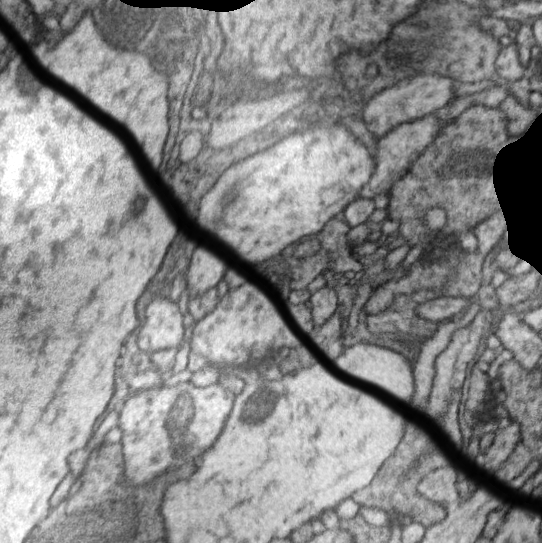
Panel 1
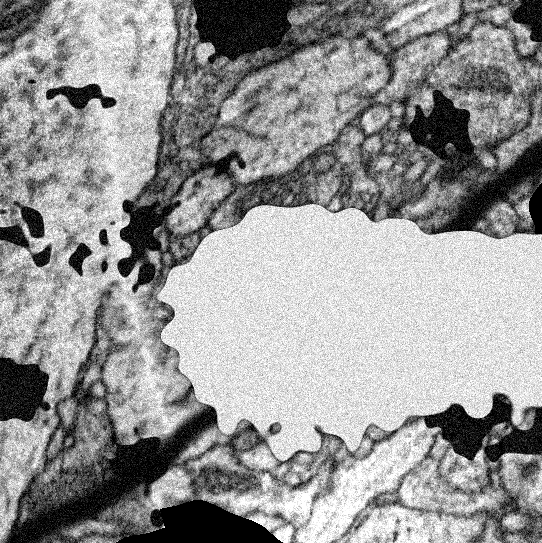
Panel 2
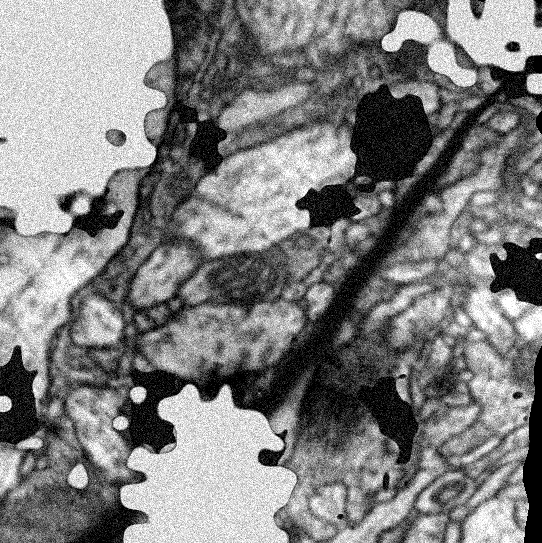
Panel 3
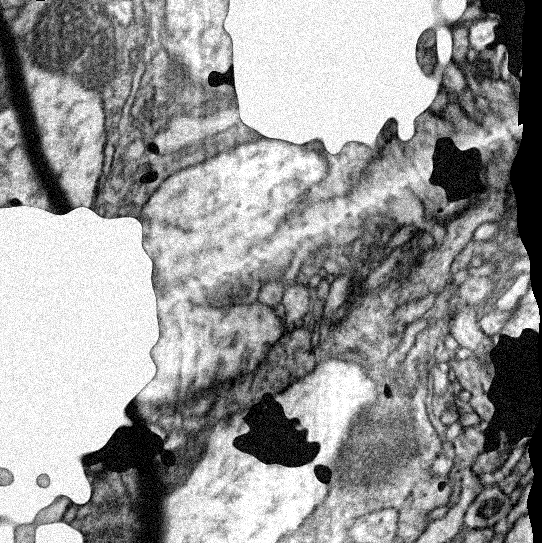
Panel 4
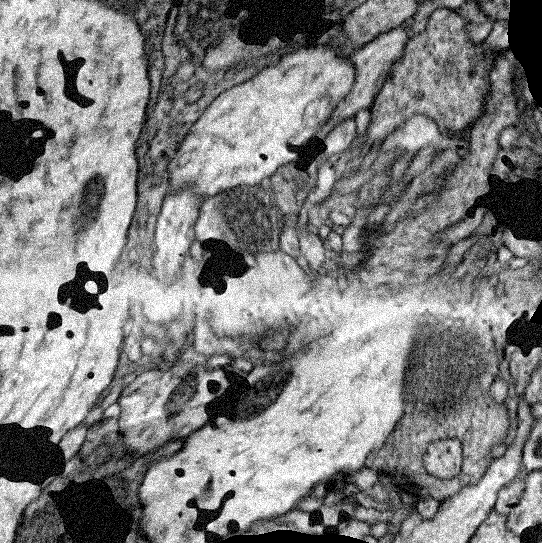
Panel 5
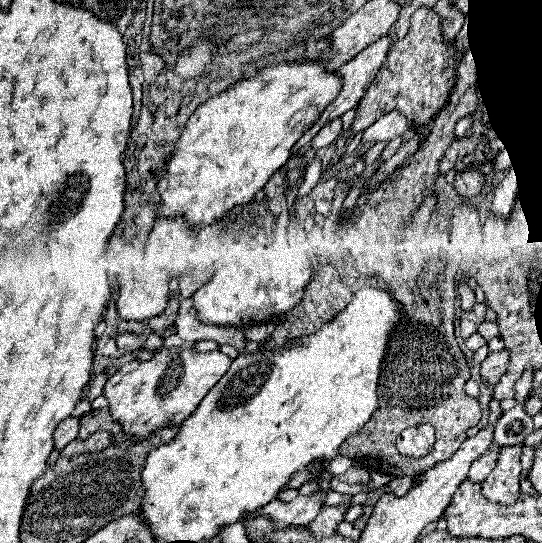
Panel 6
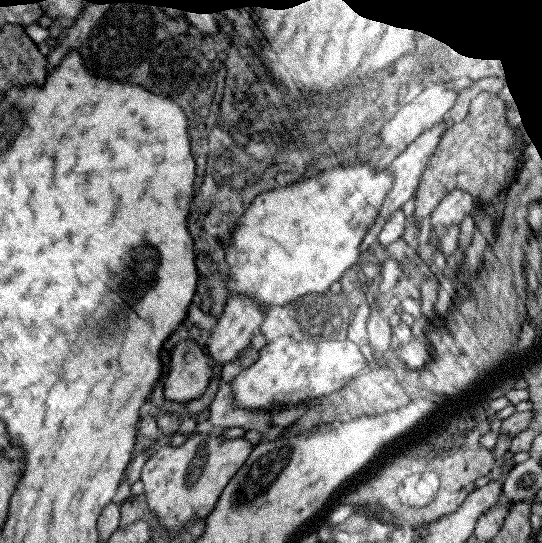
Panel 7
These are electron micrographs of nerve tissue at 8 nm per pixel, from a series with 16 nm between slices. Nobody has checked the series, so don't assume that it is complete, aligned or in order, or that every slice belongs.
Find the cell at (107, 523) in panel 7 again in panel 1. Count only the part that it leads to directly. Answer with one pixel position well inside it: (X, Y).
(79, 458)

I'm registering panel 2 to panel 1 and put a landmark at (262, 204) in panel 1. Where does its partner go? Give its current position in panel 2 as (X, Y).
(281, 111)

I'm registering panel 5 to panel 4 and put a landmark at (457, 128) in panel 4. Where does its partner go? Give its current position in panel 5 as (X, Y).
(473, 21)

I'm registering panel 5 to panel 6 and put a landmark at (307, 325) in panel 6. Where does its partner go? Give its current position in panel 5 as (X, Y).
(322, 324)

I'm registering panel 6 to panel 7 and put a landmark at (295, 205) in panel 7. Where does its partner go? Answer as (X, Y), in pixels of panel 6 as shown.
(231, 111)

